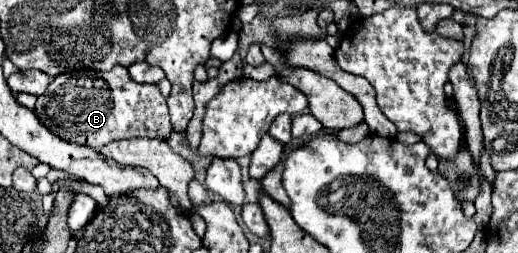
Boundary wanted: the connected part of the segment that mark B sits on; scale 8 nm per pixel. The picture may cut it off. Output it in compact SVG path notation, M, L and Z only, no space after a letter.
M115 66L107 72L77 70L59 74L51 80L47 92L37 98L35 114L43 126L59 138L73 144L85 144L93 150L123 138L165 140L173 130L165 96L159 92L157 84L133 82L129 70L123 66Z

